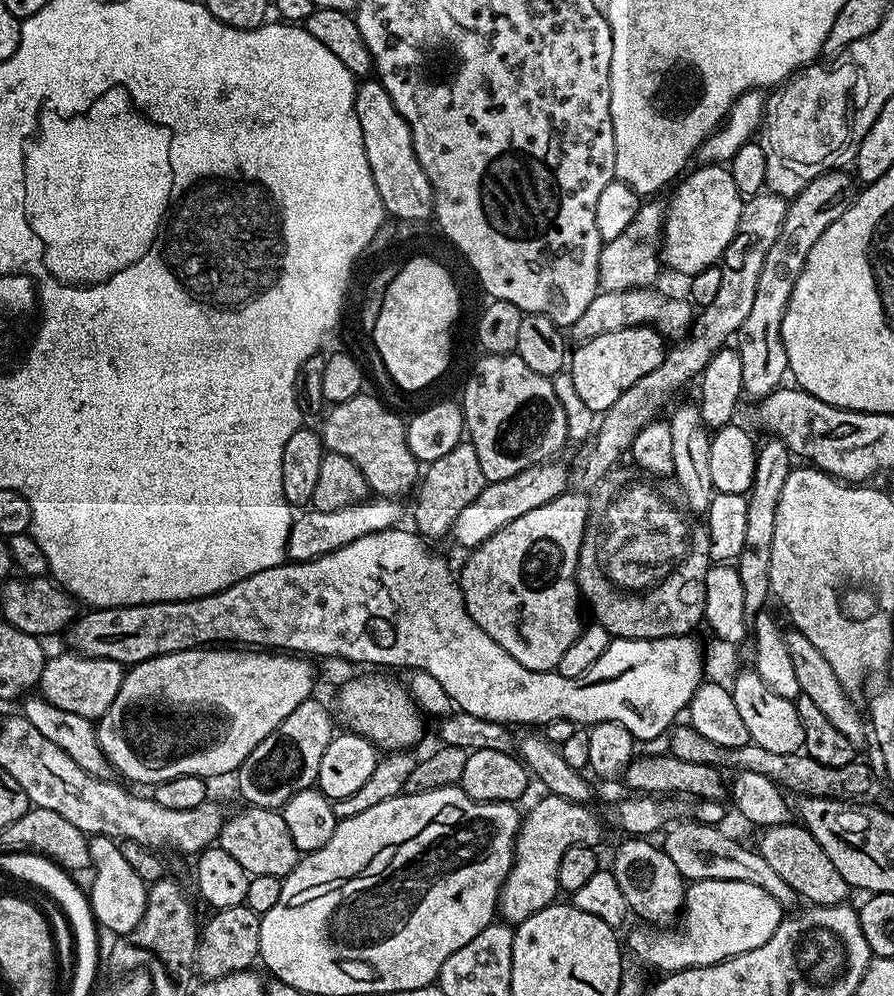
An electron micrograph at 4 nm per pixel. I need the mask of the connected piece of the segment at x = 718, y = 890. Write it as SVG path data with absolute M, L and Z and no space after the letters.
M697 880L689 883L684 893L680 929L640 926L644 928L634 929L628 940L626 936L626 948L646 967L657 968L660 974L681 972L684 968L701 968L758 950L762 942L770 942L770 934L778 930L785 915L785 909L774 902L762 886L733 880Z

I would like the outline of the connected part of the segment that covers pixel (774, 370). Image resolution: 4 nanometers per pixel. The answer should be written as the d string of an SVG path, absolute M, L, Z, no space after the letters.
M829 170L810 181L797 196L791 197L782 230L774 246L770 246L766 262L762 262L762 274L758 274L758 287L754 294L754 307L750 309L746 322L742 322L738 333L744 396L752 399L752 402L759 402L776 391L789 375L786 346L782 342L782 318L786 314L790 294L794 294L798 274L802 274L814 242L826 234L826 226L830 226L830 222L842 218L850 200L848 191L852 184L854 185L853 177L847 171Z

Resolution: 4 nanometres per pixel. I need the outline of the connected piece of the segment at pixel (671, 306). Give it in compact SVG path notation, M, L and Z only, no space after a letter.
M655 287L631 288L617 292L597 291L594 302L586 306L578 320L570 325L570 336L576 339L577 345L582 345L590 338L598 338L603 332L626 330L635 324L647 324L656 329L661 336L672 342L679 342L688 334L694 319L694 308L687 299L679 300L676 296L667 296L664 292L655 292Z

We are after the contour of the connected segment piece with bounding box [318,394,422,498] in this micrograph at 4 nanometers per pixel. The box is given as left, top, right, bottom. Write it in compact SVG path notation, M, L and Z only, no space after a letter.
M361 394L341 404L331 405L327 409L329 412L324 425L319 425L318 428L320 439L328 450L360 448L360 456L358 455L360 467L365 470L380 468L382 475L392 476L391 495L400 498L403 497L403 492L411 493L417 487L422 468L414 454L410 454L406 442L405 421L403 419L400 421L378 397L368 395Z

